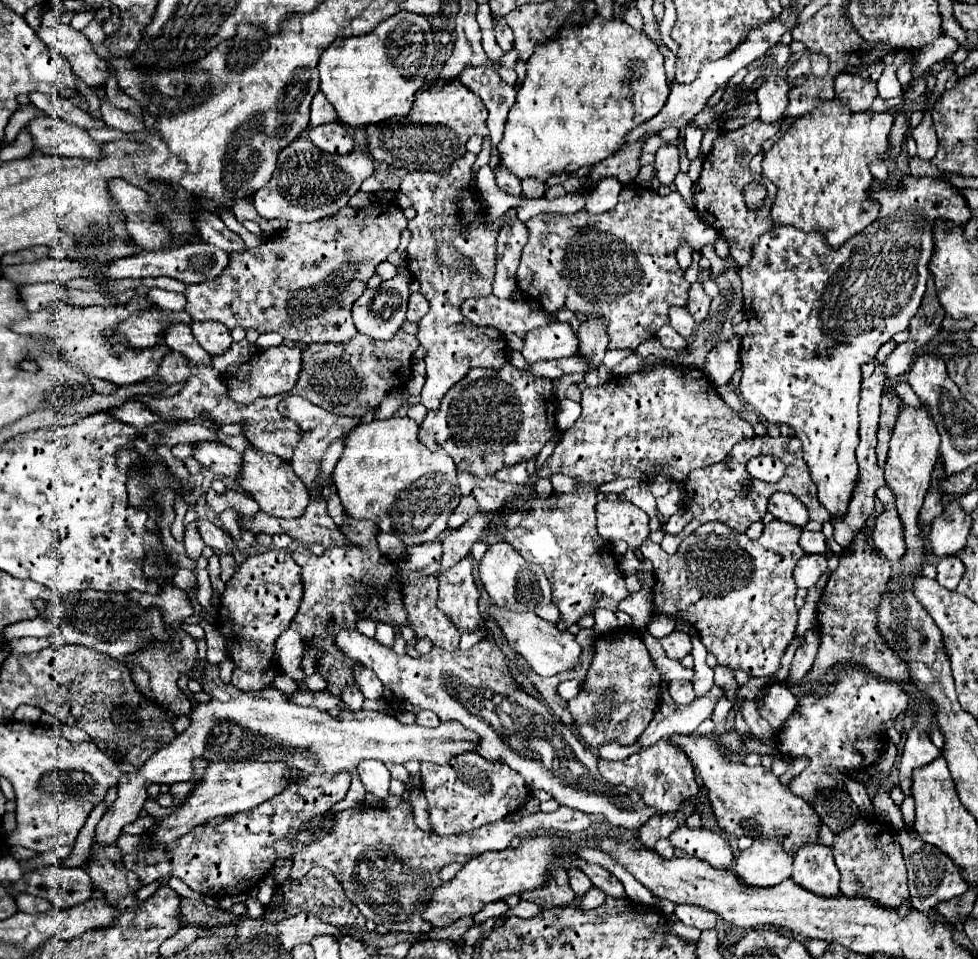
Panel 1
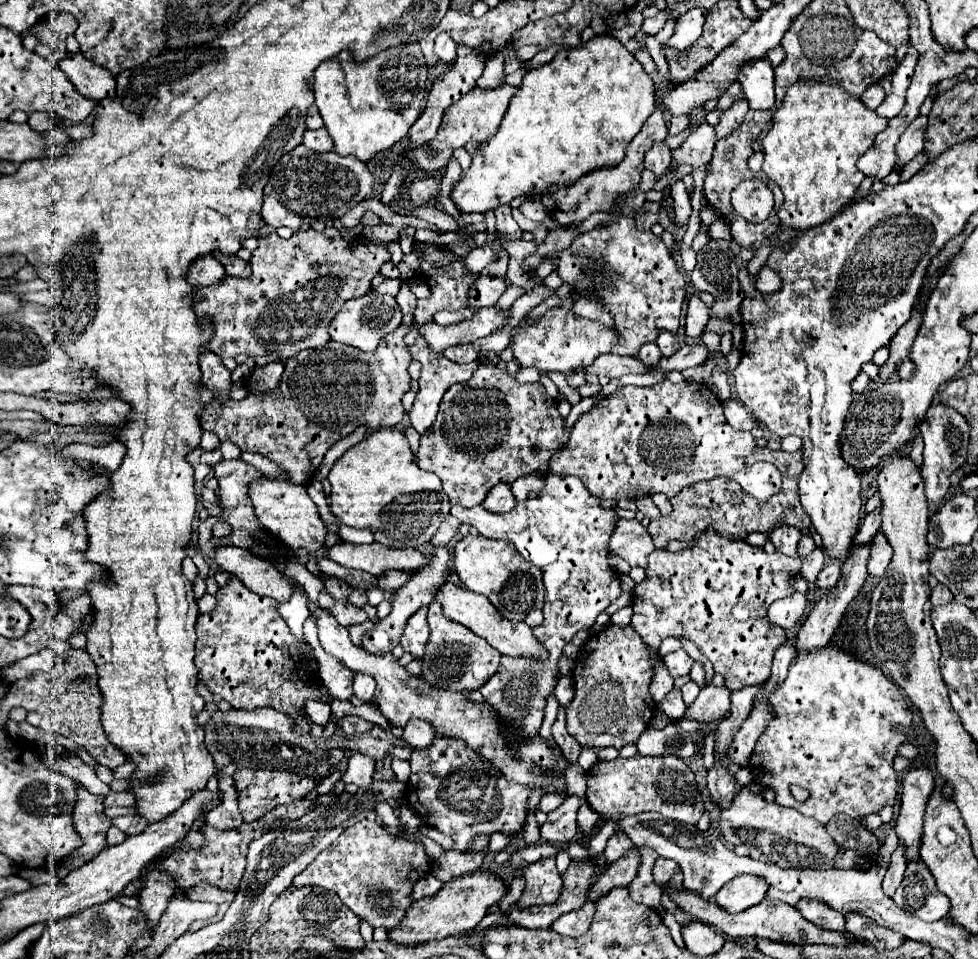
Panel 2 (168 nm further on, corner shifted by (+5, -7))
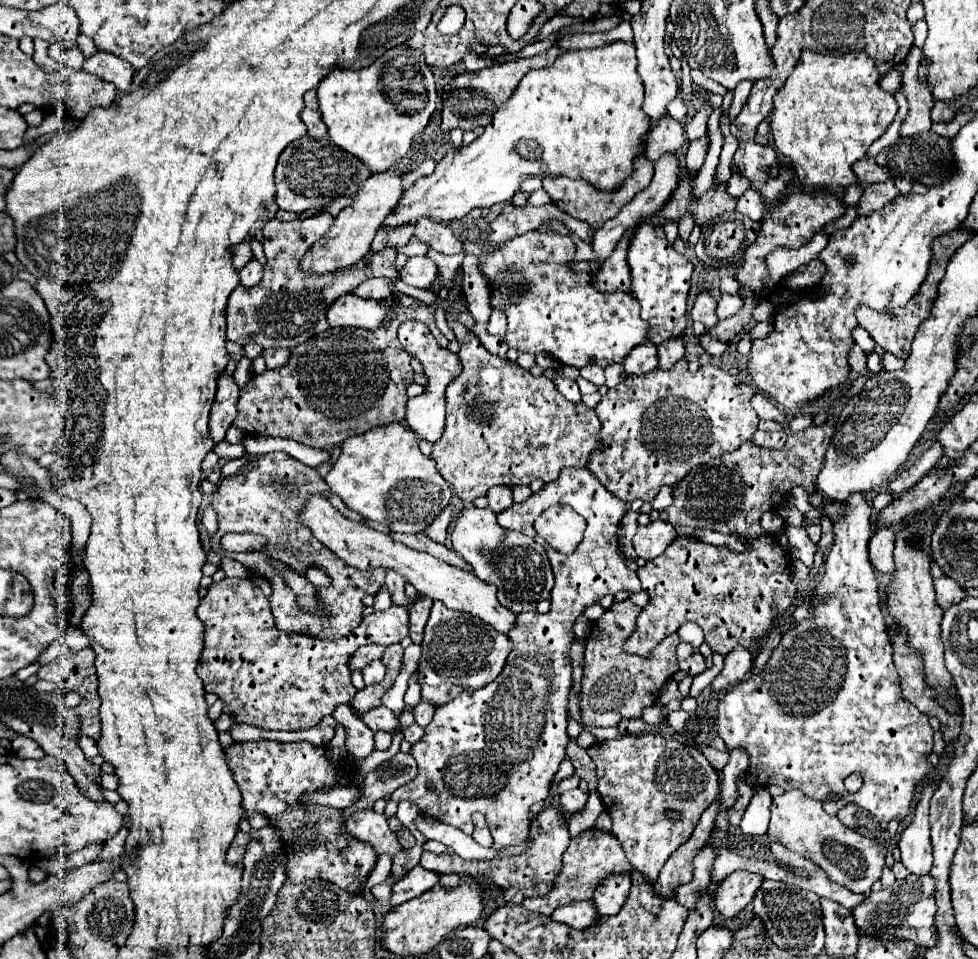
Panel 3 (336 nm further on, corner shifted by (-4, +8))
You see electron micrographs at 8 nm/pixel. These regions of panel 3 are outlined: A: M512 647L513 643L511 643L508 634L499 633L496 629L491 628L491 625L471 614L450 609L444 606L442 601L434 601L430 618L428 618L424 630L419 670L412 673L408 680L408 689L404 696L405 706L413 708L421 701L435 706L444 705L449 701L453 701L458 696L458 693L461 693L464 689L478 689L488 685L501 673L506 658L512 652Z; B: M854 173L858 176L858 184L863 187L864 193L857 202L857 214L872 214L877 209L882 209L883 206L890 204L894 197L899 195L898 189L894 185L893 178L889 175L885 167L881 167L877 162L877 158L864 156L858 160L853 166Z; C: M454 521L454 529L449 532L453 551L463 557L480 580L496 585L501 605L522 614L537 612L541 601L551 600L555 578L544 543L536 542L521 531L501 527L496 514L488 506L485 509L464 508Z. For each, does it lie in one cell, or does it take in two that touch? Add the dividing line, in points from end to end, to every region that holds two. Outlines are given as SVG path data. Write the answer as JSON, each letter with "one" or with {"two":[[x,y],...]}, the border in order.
{"A":{"two":[[419,670],[417,683],[420,688],[421,700]]},"B":{"two":[[890,178],[871,182],[863,188]]},"C":"one"}

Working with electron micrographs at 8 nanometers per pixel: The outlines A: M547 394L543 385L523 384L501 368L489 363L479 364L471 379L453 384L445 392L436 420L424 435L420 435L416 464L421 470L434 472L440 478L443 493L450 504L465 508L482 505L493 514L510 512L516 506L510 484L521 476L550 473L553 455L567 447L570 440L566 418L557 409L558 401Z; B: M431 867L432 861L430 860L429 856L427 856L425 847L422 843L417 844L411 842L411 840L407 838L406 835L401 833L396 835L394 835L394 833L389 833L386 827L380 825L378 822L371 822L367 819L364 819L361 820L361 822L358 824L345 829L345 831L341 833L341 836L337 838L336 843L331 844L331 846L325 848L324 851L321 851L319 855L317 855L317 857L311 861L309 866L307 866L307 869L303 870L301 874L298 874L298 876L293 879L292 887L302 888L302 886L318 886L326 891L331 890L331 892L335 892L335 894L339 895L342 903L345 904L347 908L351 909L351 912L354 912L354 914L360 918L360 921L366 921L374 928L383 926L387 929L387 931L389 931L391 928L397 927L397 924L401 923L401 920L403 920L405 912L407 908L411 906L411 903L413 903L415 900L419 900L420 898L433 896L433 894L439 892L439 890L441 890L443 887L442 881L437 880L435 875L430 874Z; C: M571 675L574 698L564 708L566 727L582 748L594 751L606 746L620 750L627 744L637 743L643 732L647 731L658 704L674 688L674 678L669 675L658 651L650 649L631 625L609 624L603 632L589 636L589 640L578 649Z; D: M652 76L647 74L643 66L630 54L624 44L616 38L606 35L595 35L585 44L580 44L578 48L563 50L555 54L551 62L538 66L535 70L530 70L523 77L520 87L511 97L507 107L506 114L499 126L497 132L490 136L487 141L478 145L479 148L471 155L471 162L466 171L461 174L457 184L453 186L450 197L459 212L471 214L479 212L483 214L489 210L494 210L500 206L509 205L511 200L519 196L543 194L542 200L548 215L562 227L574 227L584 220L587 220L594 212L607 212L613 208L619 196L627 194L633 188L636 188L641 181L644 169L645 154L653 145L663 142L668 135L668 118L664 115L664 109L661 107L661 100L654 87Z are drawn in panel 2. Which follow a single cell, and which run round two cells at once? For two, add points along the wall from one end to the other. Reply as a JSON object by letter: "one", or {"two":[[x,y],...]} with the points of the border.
{"A":{"two":[[509,485],[503,482],[497,483],[486,494],[481,502],[482,504]]},"B":{"two":[[429,874],[423,875],[412,886],[411,899],[413,901]]},"C":{"two":[[653,650],[653,676],[648,685],[648,692],[657,705]]},"D":{"two":[[658,99],[618,163],[594,169],[571,185],[554,187],[545,193]]}}

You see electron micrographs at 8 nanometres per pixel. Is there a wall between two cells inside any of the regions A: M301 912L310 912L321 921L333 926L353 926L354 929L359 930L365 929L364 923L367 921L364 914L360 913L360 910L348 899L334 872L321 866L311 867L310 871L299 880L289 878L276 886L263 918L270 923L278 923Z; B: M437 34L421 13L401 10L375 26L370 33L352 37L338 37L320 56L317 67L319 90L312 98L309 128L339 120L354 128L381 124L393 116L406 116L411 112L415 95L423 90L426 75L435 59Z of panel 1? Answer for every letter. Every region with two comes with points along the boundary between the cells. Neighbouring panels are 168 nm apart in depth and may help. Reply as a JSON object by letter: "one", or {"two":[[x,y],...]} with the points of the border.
{"A":"one","B":{"two":[[318,90],[333,107],[338,119]]}}

